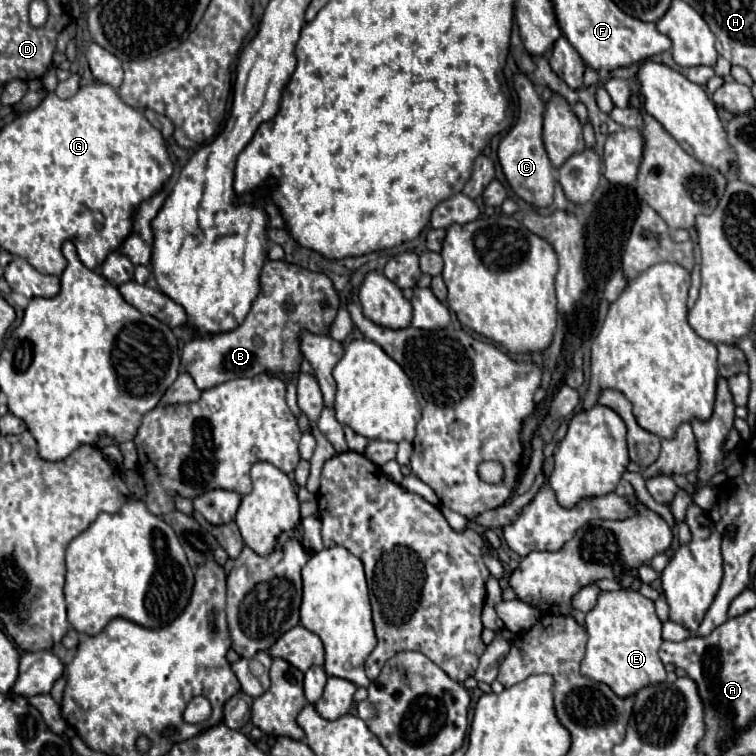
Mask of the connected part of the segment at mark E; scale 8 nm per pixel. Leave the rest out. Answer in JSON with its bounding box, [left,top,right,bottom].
[580,589,666,697]

